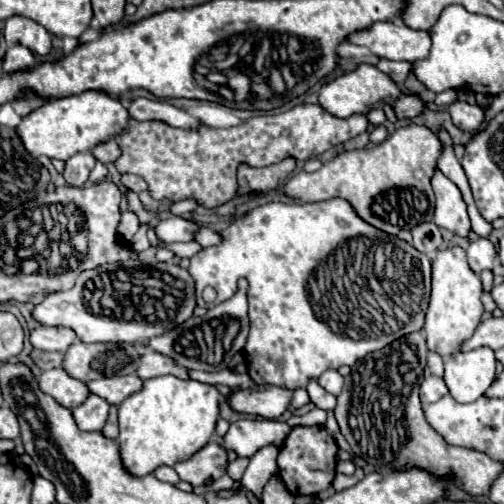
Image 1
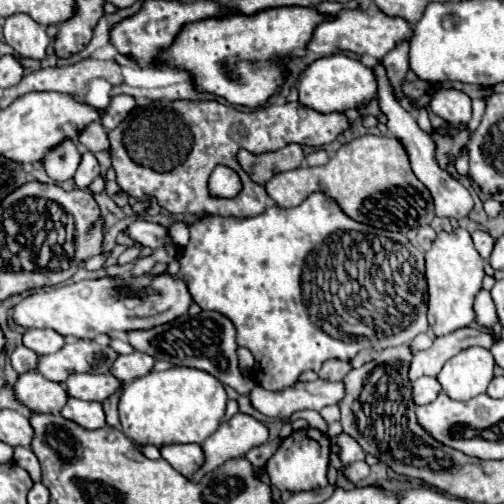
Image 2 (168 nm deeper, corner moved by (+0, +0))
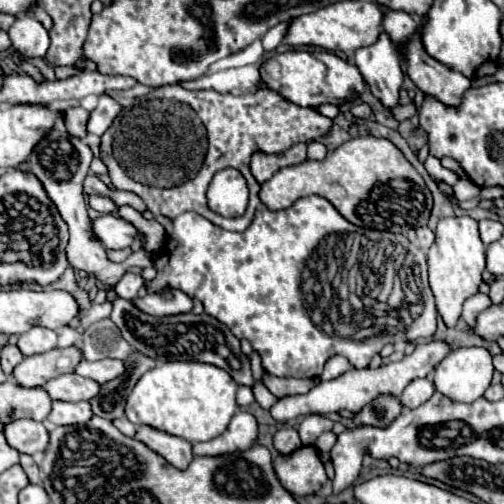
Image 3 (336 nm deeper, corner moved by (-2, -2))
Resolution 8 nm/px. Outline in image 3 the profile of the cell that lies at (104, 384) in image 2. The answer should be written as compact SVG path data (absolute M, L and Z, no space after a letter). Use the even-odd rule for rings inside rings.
M62 374L50 382L46 382L46 392L50 392L52 400L64 400L64 402L80 402L80 400L92 400L100 392L100 384L96 380L78 376L78 374Z

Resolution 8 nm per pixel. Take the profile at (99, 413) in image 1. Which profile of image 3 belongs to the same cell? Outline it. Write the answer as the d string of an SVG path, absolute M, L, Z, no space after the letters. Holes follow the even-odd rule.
M54 402L48 420L57 426L82 426L92 416L90 402Z

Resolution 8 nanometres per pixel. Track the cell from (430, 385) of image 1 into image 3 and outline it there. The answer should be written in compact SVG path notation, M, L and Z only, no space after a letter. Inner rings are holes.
M418 378L418 380L412 380L406 390L402 392L400 400L406 408L418 408L422 406L426 400L430 400L430 396L436 392L434 388L434 382L430 378Z

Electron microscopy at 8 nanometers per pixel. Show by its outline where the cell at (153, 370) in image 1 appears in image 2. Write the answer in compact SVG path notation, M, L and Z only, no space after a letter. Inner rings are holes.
M132 352L128 356L118 356L116 362L112 364L110 374L118 378L120 382L132 382L134 378L140 378L152 370L154 358L144 352Z

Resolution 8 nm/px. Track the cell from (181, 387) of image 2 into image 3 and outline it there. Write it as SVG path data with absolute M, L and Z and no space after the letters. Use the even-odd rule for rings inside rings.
M170 362L148 370L126 400L126 418L136 426L152 426L192 444L220 436L236 412L234 380L202 362Z

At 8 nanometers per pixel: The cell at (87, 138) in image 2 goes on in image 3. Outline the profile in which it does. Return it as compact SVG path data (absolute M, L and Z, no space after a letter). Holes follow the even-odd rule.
M68 108L66 112L66 128L72 136L76 138L86 138L86 124L88 124L88 118L90 118L90 112L84 110L84 108Z

